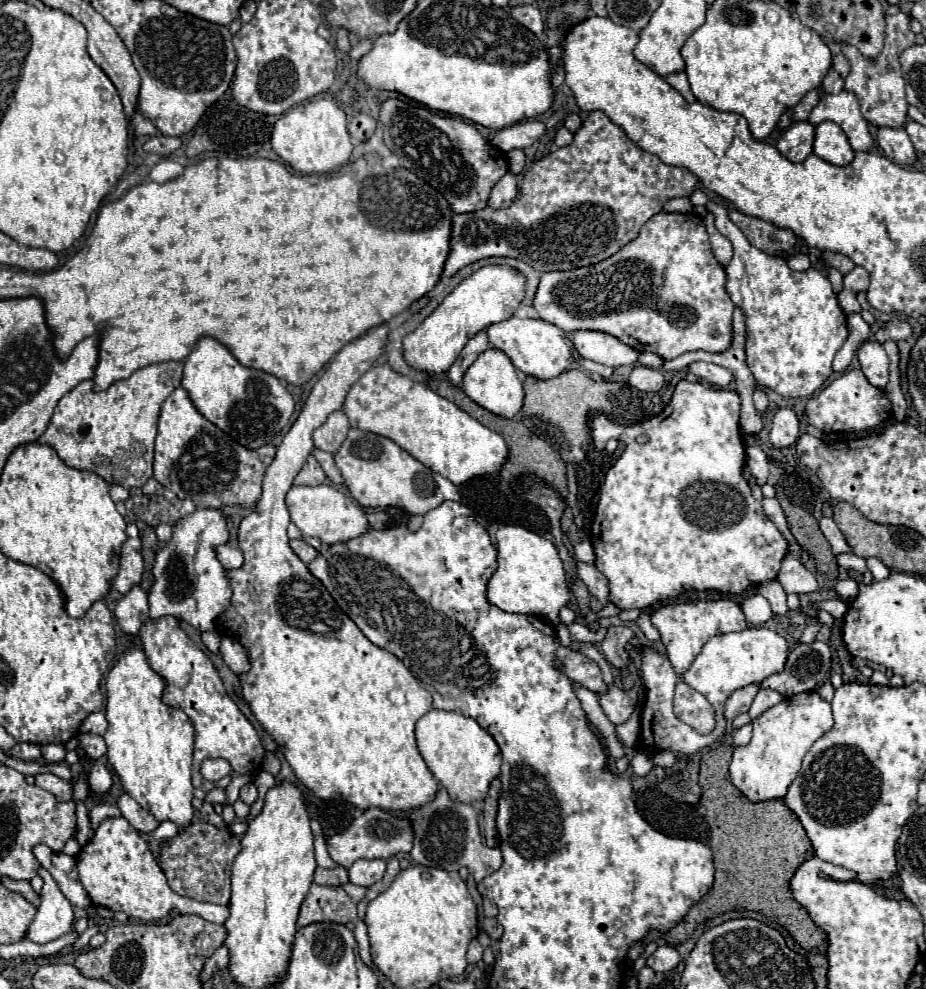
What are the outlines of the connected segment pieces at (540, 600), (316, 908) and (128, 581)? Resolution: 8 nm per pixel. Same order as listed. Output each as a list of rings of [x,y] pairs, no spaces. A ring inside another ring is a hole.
[[[502,525],[496,531],[496,551],[498,569],[488,581],[488,601],[506,613],[540,615],[552,625],[558,625],[558,611],[560,607],[568,605],[568,587],[556,547],[548,539],[524,527]]]
[[[316,883],[310,885],[310,891],[300,907],[298,927],[306,927],[306,925],[318,923],[318,921],[334,921],[334,923],[352,921],[358,927],[356,941],[362,943],[360,957],[368,967],[372,967],[366,923],[358,919],[356,903],[346,895],[346,891],[342,887],[322,887]]]
[[[126,539],[120,549],[120,569],[110,579],[110,587],[118,593],[126,593],[132,585],[140,583],[144,571],[140,555],[140,539]]]

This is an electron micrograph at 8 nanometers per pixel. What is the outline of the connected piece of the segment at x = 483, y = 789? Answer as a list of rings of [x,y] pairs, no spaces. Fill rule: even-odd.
[[[432,709],[418,719],[416,741],[428,769],[432,771],[436,781],[448,791],[454,803],[482,801],[488,793],[492,779],[500,775],[502,755],[496,741],[470,717]]]

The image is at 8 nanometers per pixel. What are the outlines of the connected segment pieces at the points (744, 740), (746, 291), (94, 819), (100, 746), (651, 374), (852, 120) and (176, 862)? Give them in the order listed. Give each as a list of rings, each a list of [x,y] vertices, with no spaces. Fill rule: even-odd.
[[[744,725],[744,727],[740,727],[738,731],[732,733],[732,741],[734,741],[736,747],[740,747],[740,745],[748,745],[750,737],[752,737],[752,725]]]
[[[714,201],[706,203],[714,215],[716,229],[732,241],[734,257],[726,267],[726,291],[746,317],[746,363],[758,385],[768,387],[784,397],[808,397],[816,393],[832,375],[832,359],[848,339],[846,313],[838,305],[838,297],[824,273],[810,267],[808,271],[792,271],[784,259],[770,257],[748,243],[744,233],[730,221],[728,211]]]
[[[98,803],[98,805],[90,811],[90,825],[92,825],[92,829],[96,829],[102,819],[112,817],[112,815],[120,815],[118,807],[114,807],[114,805],[110,805],[110,803]]]
[[[80,733],[78,739],[80,739],[80,745],[82,745],[82,749],[86,751],[86,755],[90,759],[98,761],[98,759],[102,759],[106,755],[106,743],[104,743],[104,739],[100,735],[84,735],[84,733]]]
[[[638,365],[634,367],[632,375],[630,375],[630,385],[640,389],[640,391],[648,391],[648,393],[658,393],[664,387],[664,375],[660,369],[652,369],[652,367],[644,367]]]
[[[824,93],[818,105],[812,109],[808,121],[818,125],[822,121],[834,121],[846,133],[854,151],[868,151],[872,145],[872,135],[868,131],[868,121],[860,113],[860,105],[854,93]]]
[[[192,823],[184,833],[172,837],[172,839],[164,839],[160,841],[160,853],[156,857],[156,861],[160,863],[168,885],[174,893],[182,895],[182,897],[190,897],[196,901],[206,901],[206,903],[220,903],[220,905],[228,905],[230,899],[230,871],[232,871],[232,863],[234,857],[240,851],[240,839],[230,833],[230,831],[222,831],[210,823]],[[190,851],[194,853],[194,859],[200,861],[202,871],[198,875],[190,875],[184,879],[184,867],[188,863],[188,855]]]

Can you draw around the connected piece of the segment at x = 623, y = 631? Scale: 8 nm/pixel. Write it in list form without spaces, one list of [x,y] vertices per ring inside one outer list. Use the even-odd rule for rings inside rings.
[[[618,625],[610,627],[606,639],[600,643],[606,659],[610,665],[616,669],[624,669],[628,665],[628,653],[626,653],[626,643],[634,637],[634,631],[628,625]]]

